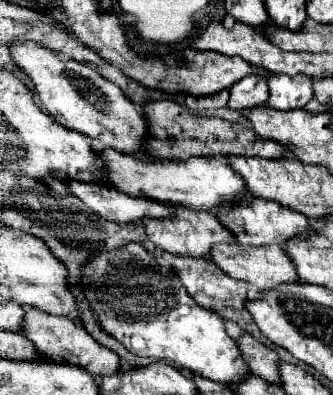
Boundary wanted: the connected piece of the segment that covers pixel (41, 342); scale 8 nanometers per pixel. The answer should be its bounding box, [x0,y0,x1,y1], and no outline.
[21,307,121,375]

